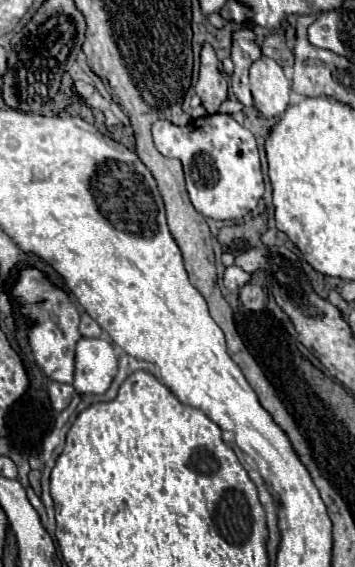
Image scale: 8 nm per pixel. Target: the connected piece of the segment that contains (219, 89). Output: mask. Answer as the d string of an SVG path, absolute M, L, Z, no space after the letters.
M205 43L201 49L201 71L199 81L195 85L195 93L201 97L201 105L207 113L217 113L219 105L227 99L227 79L219 71L219 59L215 49Z

